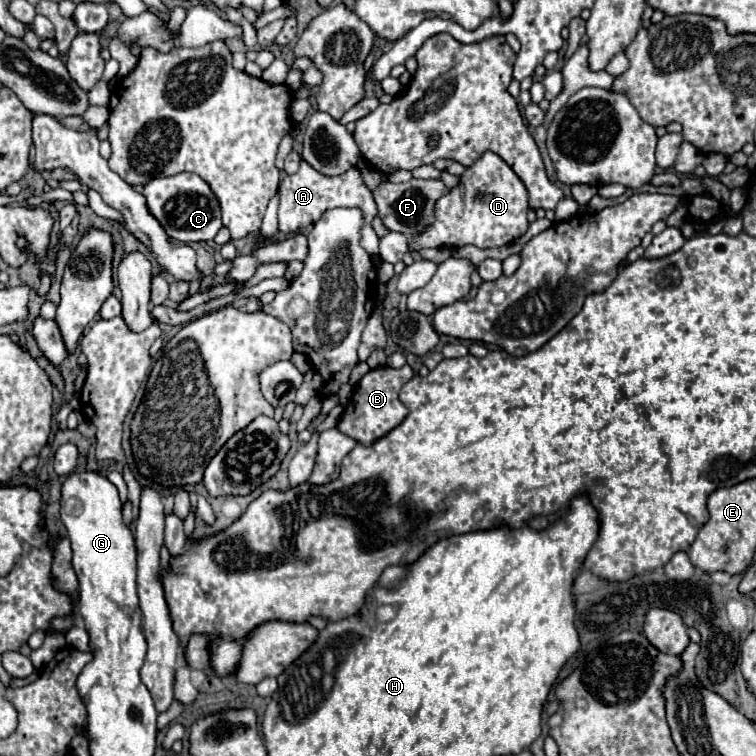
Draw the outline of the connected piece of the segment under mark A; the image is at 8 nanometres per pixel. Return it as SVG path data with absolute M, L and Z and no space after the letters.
M301 161L299 171L293 175L287 175L279 185L279 229L285 235L297 233L297 231L313 225L321 217L323 211L333 209L333 207L361 207L363 209L365 219L367 219L367 229L365 229L365 235L361 237L361 245L369 255L373 255L373 251L377 251L379 237L369 227L369 221L377 215L377 207L375 207L371 191L361 181L359 169L349 169L347 173L343 173L339 177L325 177L325 175L317 173L305 161Z

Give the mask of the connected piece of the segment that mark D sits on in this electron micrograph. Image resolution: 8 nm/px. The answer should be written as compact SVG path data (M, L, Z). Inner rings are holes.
M489 151L461 175L461 183L449 195L437 201L435 223L411 237L409 251L421 247L463 247L469 243L481 249L503 247L529 229L527 211L527 189L523 181L499 155Z

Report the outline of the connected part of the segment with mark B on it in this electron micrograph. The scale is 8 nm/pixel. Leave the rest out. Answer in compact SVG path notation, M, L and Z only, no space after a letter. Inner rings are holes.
M403 365L401 369L393 367L377 367L371 369L363 379L355 385L353 397L345 405L345 411L341 415L341 421L337 423L337 429L345 435L353 437L355 441L369 445L389 433L393 427L397 427L407 417L407 407L399 401L399 389L413 377L413 371L409 365Z

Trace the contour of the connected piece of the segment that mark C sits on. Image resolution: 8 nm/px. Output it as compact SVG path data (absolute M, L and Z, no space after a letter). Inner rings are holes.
M195 173L155 177L147 185L143 185L141 195L145 195L151 215L161 223L161 227L165 227L165 233L175 241L181 243L211 241L217 235L217 231L223 227L221 209L215 195L211 193L209 185ZM171 209L173 209L173 223L171 223Z

